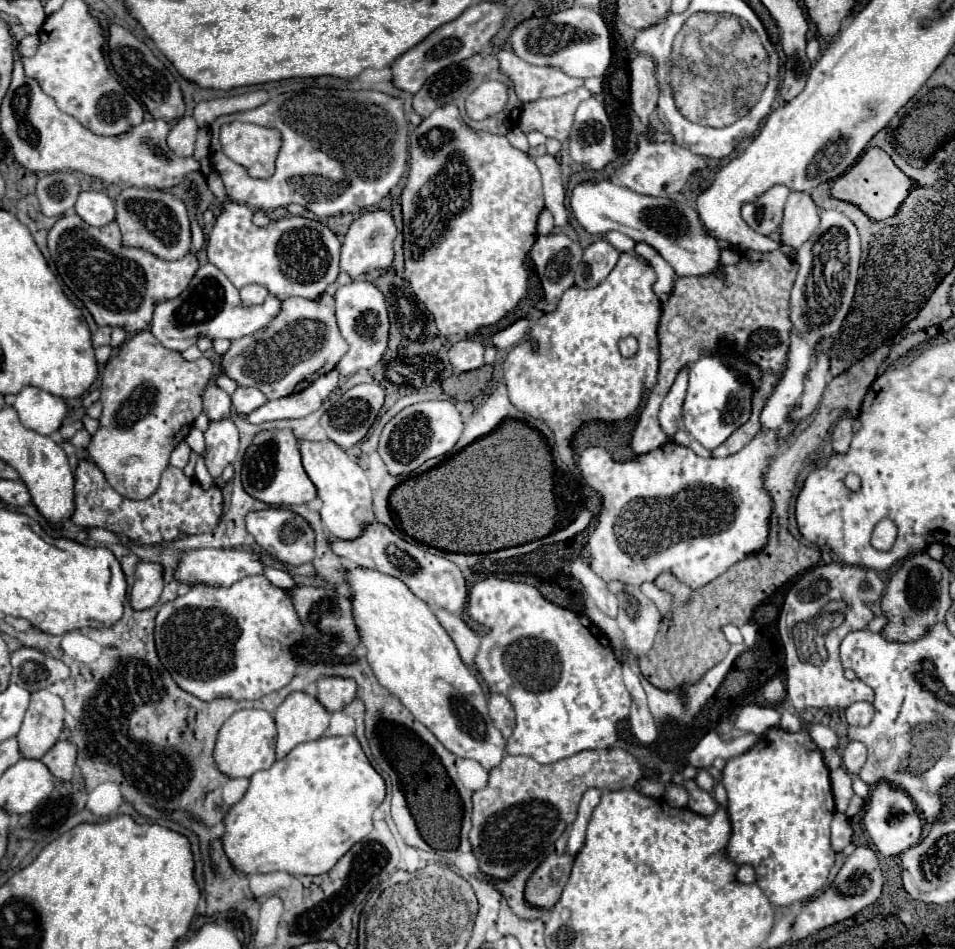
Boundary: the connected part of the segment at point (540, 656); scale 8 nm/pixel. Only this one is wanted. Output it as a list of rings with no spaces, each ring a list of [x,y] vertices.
[[[487,577],[483,581],[477,581],[471,591],[469,591],[469,601],[467,601],[467,613],[471,619],[475,619],[479,625],[487,627],[487,635],[481,639],[481,649],[475,657],[475,667],[479,671],[479,675],[483,677],[483,681],[487,683],[489,691],[491,693],[501,693],[505,695],[513,709],[515,709],[515,731],[513,735],[507,739],[507,745],[505,745],[505,751],[509,755],[527,755],[527,757],[533,757],[535,761],[547,765],[547,763],[555,763],[555,761],[561,761],[565,757],[571,757],[579,751],[585,751],[585,749],[607,749],[611,747],[615,741],[617,741],[617,723],[621,719],[625,719],[629,715],[629,707],[631,707],[631,695],[627,693],[625,685],[623,685],[623,677],[621,677],[621,663],[617,661],[615,653],[613,653],[613,647],[607,639],[607,635],[593,623],[589,621],[585,615],[579,615],[575,611],[569,611],[569,609],[563,609],[551,601],[547,601],[533,585],[529,583],[517,583],[517,581],[503,581],[503,579],[497,579],[497,577]]]

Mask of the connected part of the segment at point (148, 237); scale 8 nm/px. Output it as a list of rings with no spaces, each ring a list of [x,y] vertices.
[[[125,187],[115,199],[115,207],[117,207],[117,225],[121,227],[125,245],[141,247],[165,261],[177,261],[189,253],[191,247],[189,213],[185,203],[175,195],[171,195],[169,191]]]

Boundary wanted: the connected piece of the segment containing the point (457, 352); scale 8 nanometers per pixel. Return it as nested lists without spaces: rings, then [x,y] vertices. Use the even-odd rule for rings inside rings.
[[[465,339],[449,349],[449,361],[455,373],[465,373],[479,369],[483,365],[483,353],[485,353],[485,345],[481,341]]]

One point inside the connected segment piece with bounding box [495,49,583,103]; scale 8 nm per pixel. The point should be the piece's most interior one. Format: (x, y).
(530, 82)

